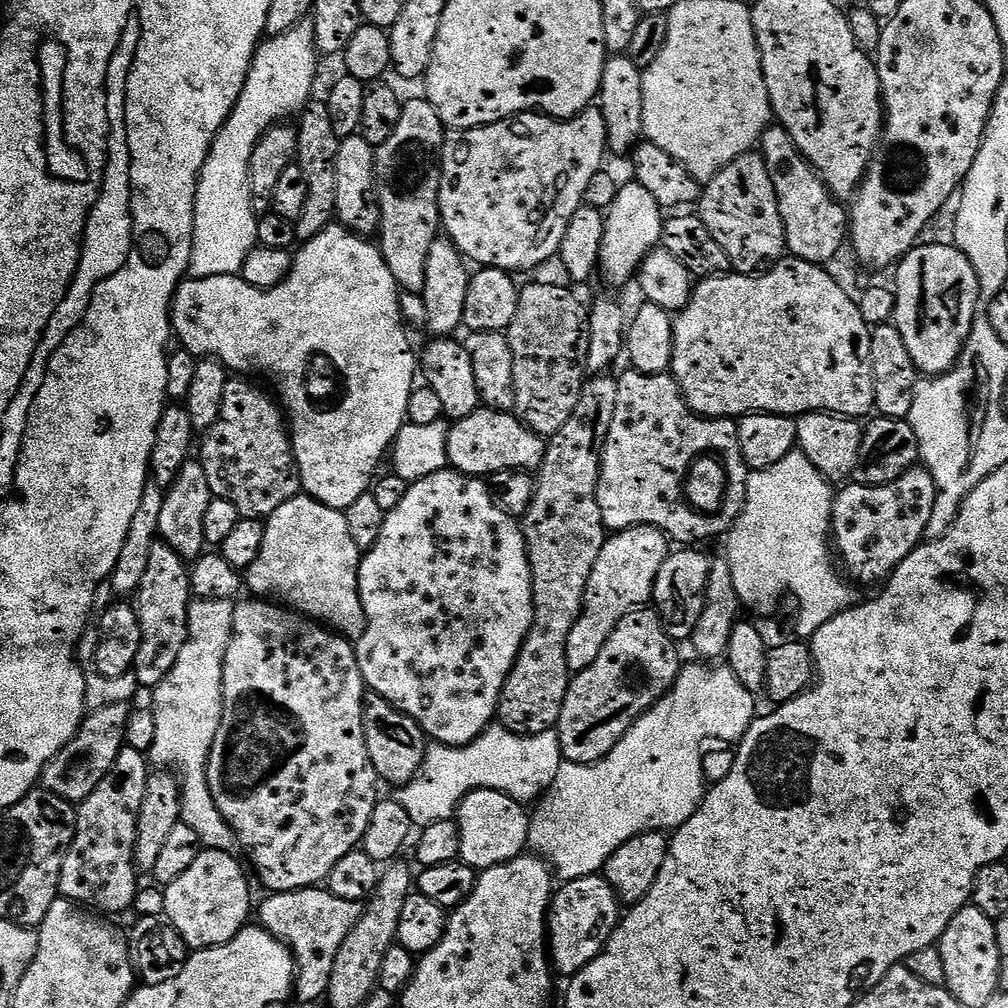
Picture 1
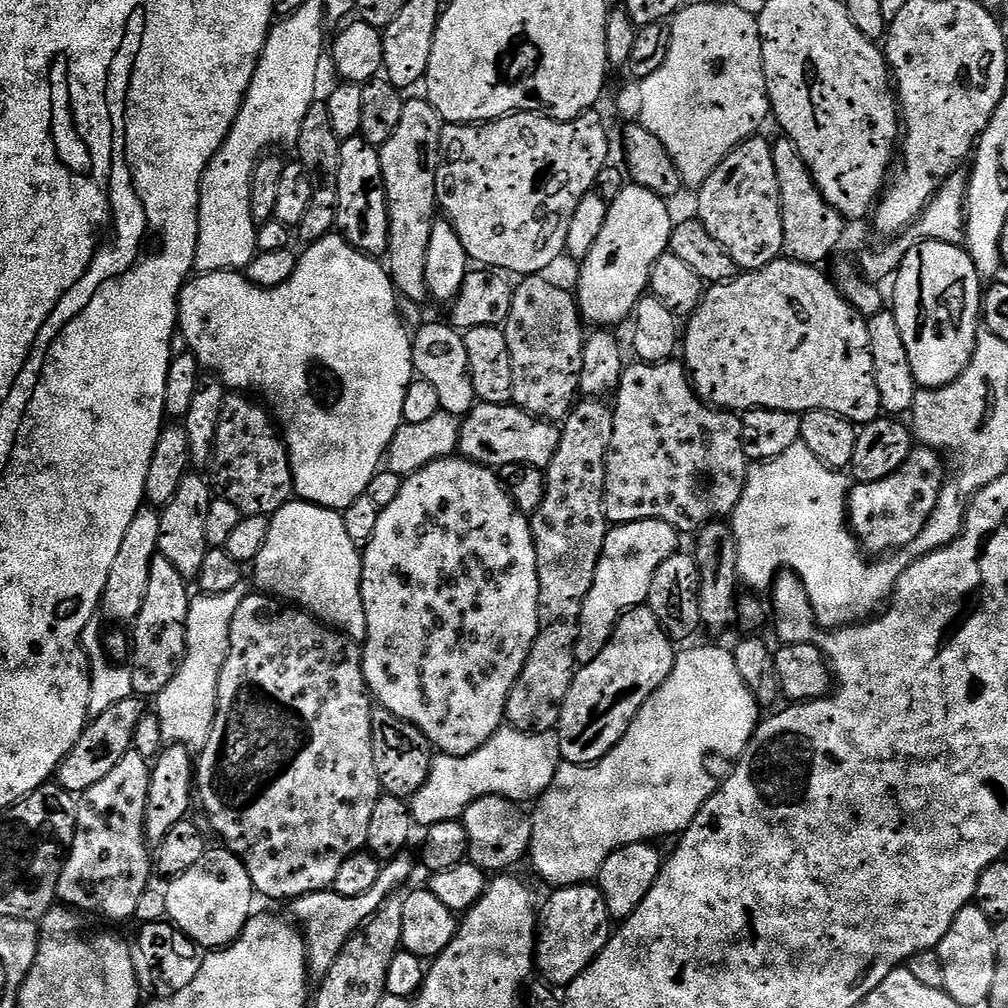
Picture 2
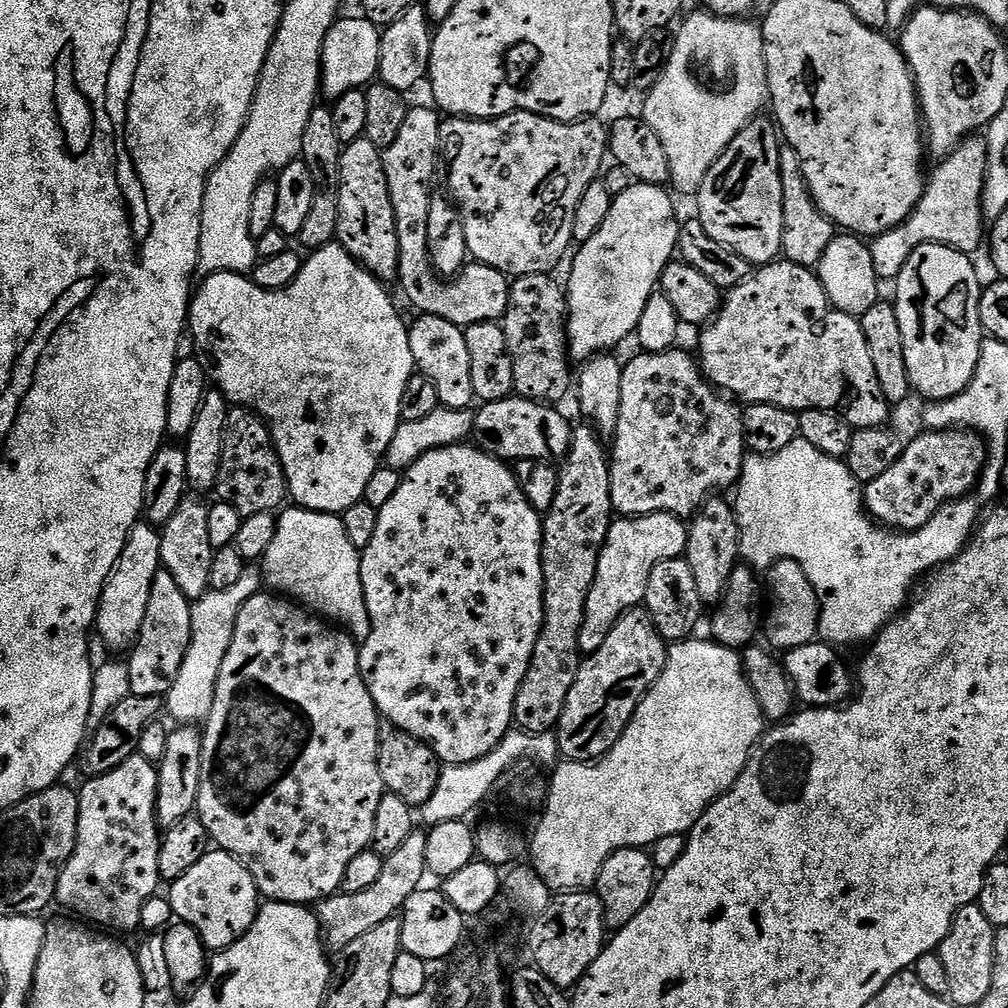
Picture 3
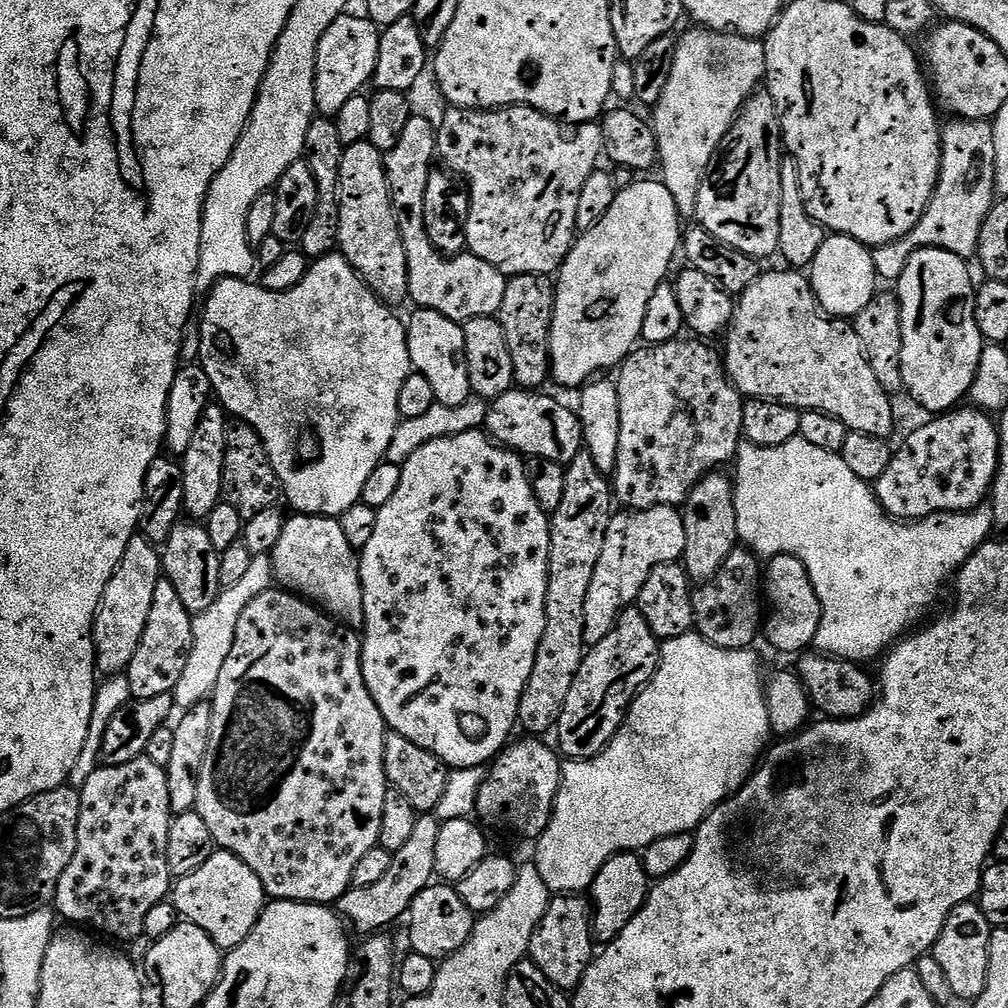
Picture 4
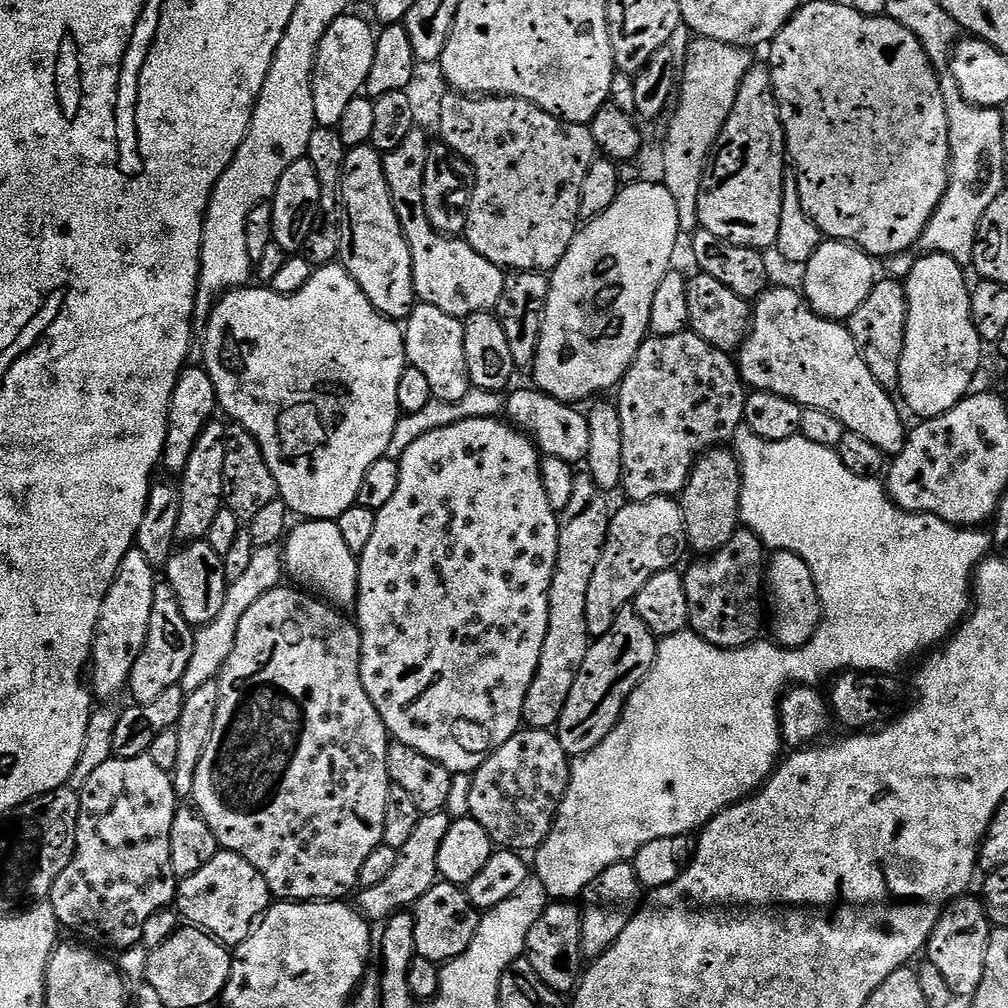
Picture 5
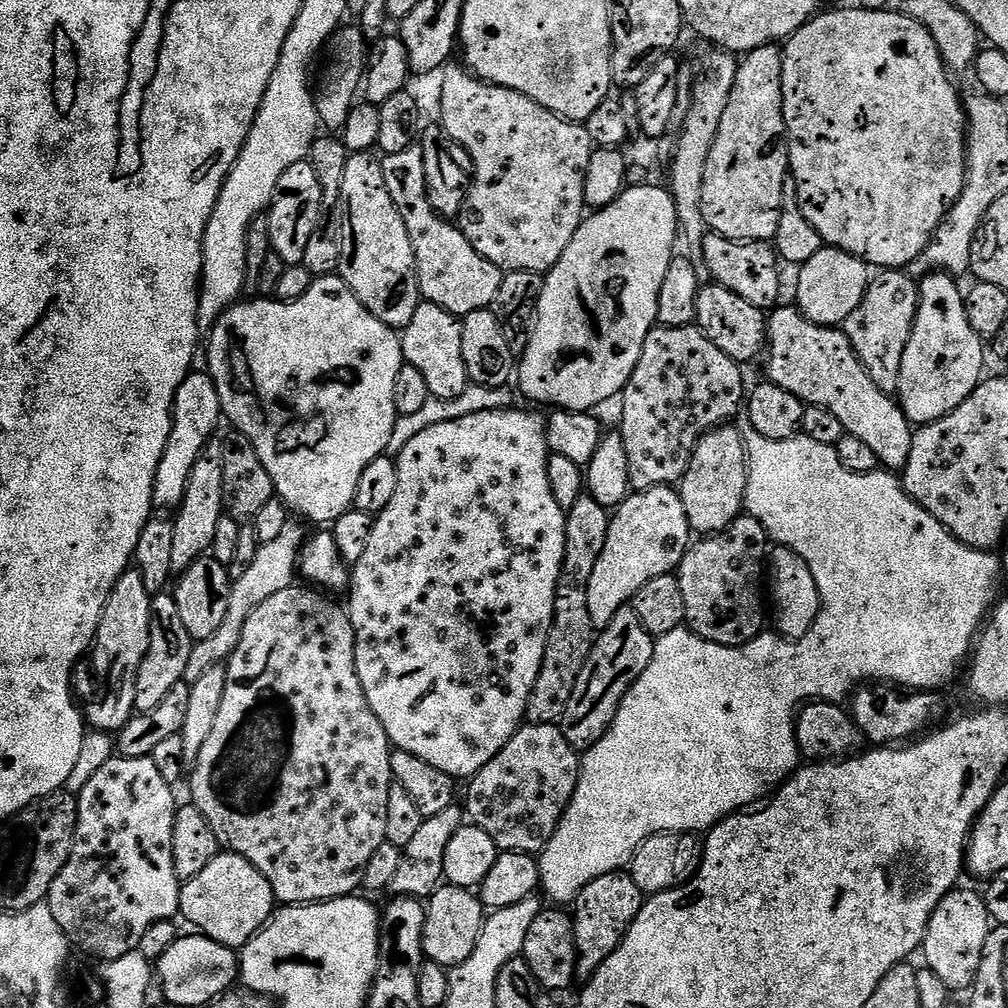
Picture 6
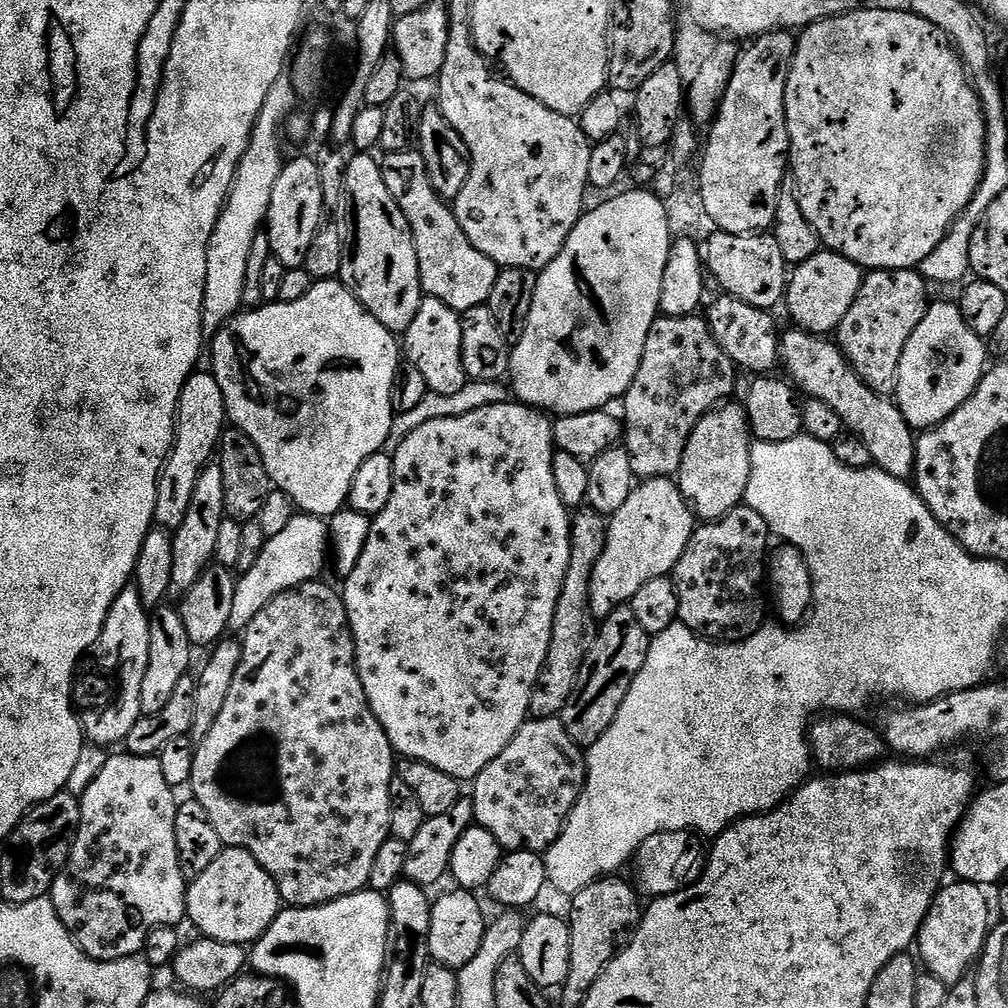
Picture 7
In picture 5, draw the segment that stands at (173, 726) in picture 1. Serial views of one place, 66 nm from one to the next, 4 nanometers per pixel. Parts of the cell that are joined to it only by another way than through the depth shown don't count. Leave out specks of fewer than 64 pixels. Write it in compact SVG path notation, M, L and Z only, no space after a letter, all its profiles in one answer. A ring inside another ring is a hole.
M277 545L262 546L251 554L253 556L243 565L246 570L245 576L238 578L238 582L228 585L226 606L222 606L222 614L214 618L214 622L196 632L194 654L190 654L190 666L186 666L186 674L179 683L185 693L198 690L198 686L206 686L206 682L219 677L226 658L230 658L230 650L234 650L234 642L238 638L238 622L242 622L242 614L246 614L246 610L250 610L250 606L254 606L254 602L258 602L262 594L281 587L283 580L280 579L285 579L285 557Z

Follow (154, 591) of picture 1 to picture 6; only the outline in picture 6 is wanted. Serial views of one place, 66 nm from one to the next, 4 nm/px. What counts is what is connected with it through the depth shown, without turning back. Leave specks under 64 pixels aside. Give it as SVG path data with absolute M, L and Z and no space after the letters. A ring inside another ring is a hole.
M156 594L152 597L152 621L150 622L150 650L146 650L146 658L142 658L142 666L138 670L136 683L136 712L149 712L166 699L166 694L174 690L186 677L186 666L190 666L193 640L182 623L178 602L175 595Z

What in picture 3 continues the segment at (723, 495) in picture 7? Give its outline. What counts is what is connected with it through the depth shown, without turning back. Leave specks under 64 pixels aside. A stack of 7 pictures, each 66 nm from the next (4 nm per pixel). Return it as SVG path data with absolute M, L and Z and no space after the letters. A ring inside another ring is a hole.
M709 498L701 504L688 524L688 545L684 551L690 570L694 570L694 582L698 582L698 594L705 605L715 605L728 585L730 574L735 570L740 554L740 527L736 510L724 498Z

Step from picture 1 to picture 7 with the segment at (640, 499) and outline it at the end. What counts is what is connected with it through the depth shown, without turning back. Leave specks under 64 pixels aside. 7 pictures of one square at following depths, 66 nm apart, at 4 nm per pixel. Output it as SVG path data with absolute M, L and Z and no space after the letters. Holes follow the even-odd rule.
M703 315L694 316L657 316L650 334L646 334L646 350L642 350L642 362L634 382L630 382L627 394L622 398L622 444L628 449L634 474L641 481L672 478L682 466L682 454L686 454L686 442L694 434L694 426L707 412L731 401L736 392L738 369L734 361L718 346Z

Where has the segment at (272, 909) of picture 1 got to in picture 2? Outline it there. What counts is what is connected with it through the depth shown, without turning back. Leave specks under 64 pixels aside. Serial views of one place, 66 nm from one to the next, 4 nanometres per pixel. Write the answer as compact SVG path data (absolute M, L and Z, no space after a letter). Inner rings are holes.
M411 851L396 856L387 861L381 867L378 874L378 882L374 882L371 890L366 890L366 894L358 894L354 898L342 898L342 894L331 890L326 892L315 892L300 896L297 900L291 901L291 919L298 925L304 942L308 946L308 970L313 977L322 978L334 966L334 958L346 946L346 942L353 936L364 923L383 906L390 897L397 895L401 891L400 887L412 876L412 871L416 864L412 861Z

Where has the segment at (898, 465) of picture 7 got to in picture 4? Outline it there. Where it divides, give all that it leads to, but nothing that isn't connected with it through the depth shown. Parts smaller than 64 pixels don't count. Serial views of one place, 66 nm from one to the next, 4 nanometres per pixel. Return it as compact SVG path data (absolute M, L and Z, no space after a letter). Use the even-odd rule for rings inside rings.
M784 270L788 272L765 271L745 292L739 293L735 301L736 313L732 315L732 322L728 326L722 343L722 359L724 369L732 380L732 385L740 391L741 396L753 400L773 400L779 404L785 404L791 408L798 408L806 412L825 412L834 418L838 418L849 432L861 432L862 434L874 434L885 438L891 437L891 432L896 428L896 412L892 409L893 397L882 386L875 376L874 370L870 370L870 362L862 350L862 342L858 342L858 334L855 327L847 319L833 318L820 311L820 304L816 301L816 295L812 289L811 279L800 270Z

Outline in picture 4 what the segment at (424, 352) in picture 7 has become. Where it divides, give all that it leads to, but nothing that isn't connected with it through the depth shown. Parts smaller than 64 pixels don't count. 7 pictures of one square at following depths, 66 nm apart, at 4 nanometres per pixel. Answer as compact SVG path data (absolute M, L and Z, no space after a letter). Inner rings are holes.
M425 308L407 317L408 353L413 369L430 381L437 404L457 408L474 396L470 386L470 370L466 366L466 338L461 325L450 318Z

